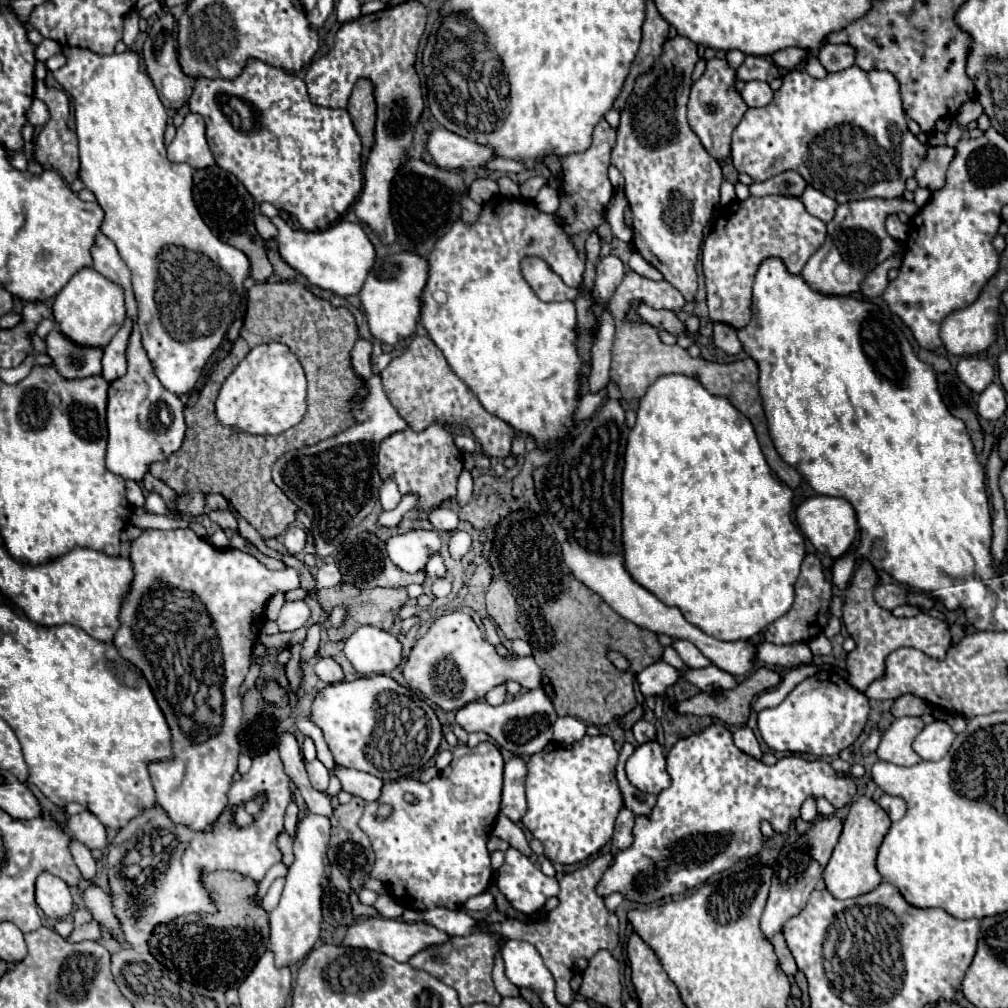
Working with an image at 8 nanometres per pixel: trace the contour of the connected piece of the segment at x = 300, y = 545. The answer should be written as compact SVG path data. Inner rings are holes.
M294 526L294 528L286 530L286 534L284 534L284 546L286 546L286 550L292 556L300 554L304 550L304 544L306 544L306 532L302 528Z

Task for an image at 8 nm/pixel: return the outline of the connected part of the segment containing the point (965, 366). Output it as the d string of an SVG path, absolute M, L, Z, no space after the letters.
M974 356L960 358L956 366L956 374L974 392L986 390L986 386L994 380L994 368L986 360Z

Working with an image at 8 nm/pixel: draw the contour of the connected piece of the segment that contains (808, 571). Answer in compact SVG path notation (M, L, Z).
M808 554L802 562L802 572L794 584L794 590L796 590L796 600L792 604L792 608L782 616L778 618L776 622L772 622L766 632L764 632L764 638L766 642L772 642L772 644L796 644L796 642L810 642L814 640L818 634L822 634L822 630L826 628L828 624L828 606L830 606L830 600L832 600L832 582L824 576L824 570L822 570L822 564L820 564L820 558L814 556L814 554Z

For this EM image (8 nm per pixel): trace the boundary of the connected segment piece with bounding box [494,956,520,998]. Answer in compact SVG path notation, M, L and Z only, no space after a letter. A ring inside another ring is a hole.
M500 956L496 958L496 966L494 966L494 986L498 990L500 996L520 996L520 990L506 978L504 974L504 962L500 960Z

